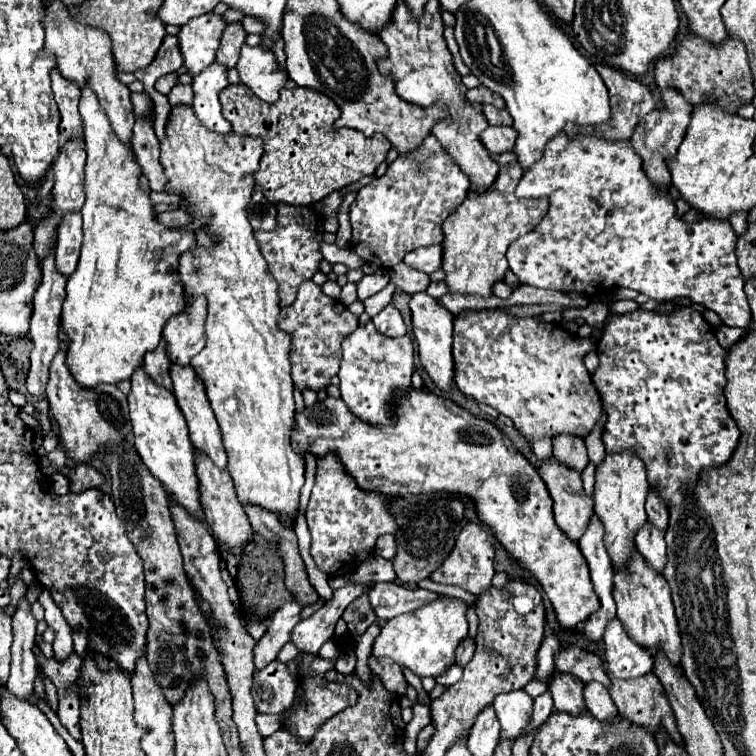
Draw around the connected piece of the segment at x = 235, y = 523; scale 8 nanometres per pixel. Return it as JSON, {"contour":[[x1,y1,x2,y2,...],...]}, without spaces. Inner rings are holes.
{"contour":[[196,452,196,476,198,476,200,506,204,510,204,522,208,524,216,542,228,550,244,548,244,544,248,544,254,534,252,534,252,526,248,522,248,516,244,514,242,504,238,502,232,478,228,476,226,470,216,468,216,464,212,464,208,460,208,456,200,456,200,452]]}

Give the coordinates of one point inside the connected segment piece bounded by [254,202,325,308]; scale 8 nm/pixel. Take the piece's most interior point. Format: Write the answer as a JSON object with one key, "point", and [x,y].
{"point":[292,252]}

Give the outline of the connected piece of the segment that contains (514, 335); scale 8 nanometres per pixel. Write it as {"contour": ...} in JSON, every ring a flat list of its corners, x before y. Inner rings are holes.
{"contour":[[502,308,480,310,454,318,452,358,454,380,460,392,496,408,500,414,512,418,516,430,530,438,554,438,558,434,574,434,586,438,600,418,600,398,592,378,584,366,584,356,596,350,598,338,580,338,566,332,560,324,538,322,534,316,512,316]]}

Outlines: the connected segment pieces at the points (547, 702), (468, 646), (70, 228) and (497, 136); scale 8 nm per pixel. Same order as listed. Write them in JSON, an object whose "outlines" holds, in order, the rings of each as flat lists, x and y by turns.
{"outlines":[[[544,692,542,696,534,698,534,710,532,710,532,724,528,724,528,728,524,728,524,734,538,730,538,726,542,726,542,722,550,716,550,712,554,710,554,702,552,696,548,696,548,692]],[[466,638,460,644,460,648,456,650,456,666,462,666,464,668,472,660,472,656,474,656,474,640]],[[80,212,64,214,58,228,58,246,56,246,56,268,70,276,78,264,82,246,82,216]],[[488,126,480,134,480,140,490,154,510,152,516,144,516,138,518,138,518,132,512,126]]]}

